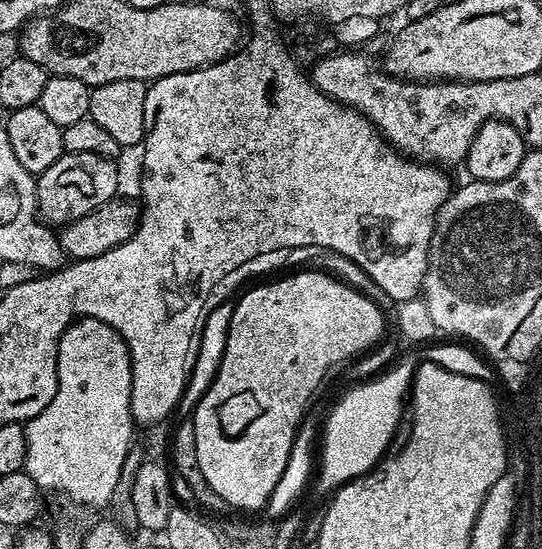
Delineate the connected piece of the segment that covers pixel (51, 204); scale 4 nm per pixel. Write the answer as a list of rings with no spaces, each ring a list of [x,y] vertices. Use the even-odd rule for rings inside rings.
[[[88,152],[79,154],[63,153],[52,168],[37,175],[38,212],[43,222],[54,228],[66,226],[69,222],[88,216],[119,193],[118,170],[115,159],[104,156],[92,156]]]

